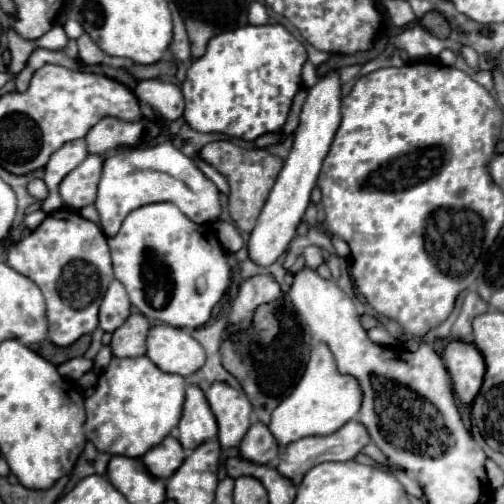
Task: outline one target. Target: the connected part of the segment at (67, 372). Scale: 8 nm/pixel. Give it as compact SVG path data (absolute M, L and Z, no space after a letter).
M82 356L82 358L72 358L72 360L64 362L64 364L60 364L58 374L64 376L64 378L70 378L70 380L78 380L82 374L90 372L92 368L94 368L94 360Z

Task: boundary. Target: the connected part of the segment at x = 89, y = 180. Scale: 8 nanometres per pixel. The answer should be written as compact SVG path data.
M88 156L60 182L60 198L74 210L80 210L96 200L96 180L100 180L102 156Z

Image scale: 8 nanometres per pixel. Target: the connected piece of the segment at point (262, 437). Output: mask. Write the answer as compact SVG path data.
M254 422L238 446L240 458L252 464L268 464L278 456L278 444L268 426Z

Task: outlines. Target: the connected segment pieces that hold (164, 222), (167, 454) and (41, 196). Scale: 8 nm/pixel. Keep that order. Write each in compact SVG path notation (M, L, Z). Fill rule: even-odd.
M172 202L132 210L108 244L116 280L124 284L132 306L150 320L174 328L200 328L230 286L232 270L214 226L194 224ZM148 272L152 272L152 280L146 278Z
M166 436L160 444L150 448L144 456L142 462L146 464L148 472L156 478L168 478L184 460L184 450L180 448L180 442L174 436Z
M32 180L32 182L28 184L28 192L30 192L30 196L34 196L38 202L44 202L46 196L48 196L48 188L46 188L44 180Z

